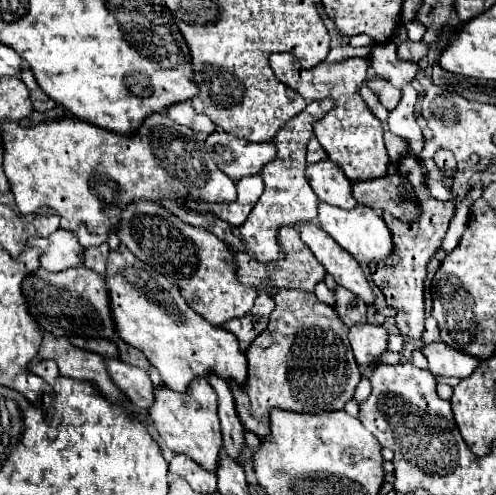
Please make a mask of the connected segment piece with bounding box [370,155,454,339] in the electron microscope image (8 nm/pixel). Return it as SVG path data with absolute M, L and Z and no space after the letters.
M406 155L400 161L400 173L406 175L414 187L414 193L418 195L418 201L422 205L422 215L418 221L414 223L402 223L398 219L394 219L392 215L382 215L388 229L392 231L394 237L394 245L396 251L400 255L400 263L396 267L376 267L374 263L370 263L372 269L372 279L374 283L382 289L386 303L394 309L398 309L396 313L396 327L400 329L400 335L406 335L410 339L422 339L424 333L424 277L426 277L426 263L430 261L430 257L436 253L436 249L442 245L442 239L448 231L448 223L454 215L454 205L452 203L442 203L438 199L434 199L428 189L426 189L426 179L424 173L420 169L420 161L412 155Z

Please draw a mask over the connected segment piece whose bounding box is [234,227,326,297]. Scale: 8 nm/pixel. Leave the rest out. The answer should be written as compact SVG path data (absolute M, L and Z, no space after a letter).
M282 227L278 233L280 245L286 253L286 257L282 261L276 263L268 263L262 265L258 261L250 261L246 255L242 253L234 253L234 259L238 263L238 281L246 287L254 287L254 289L266 289L268 295L276 295L278 289L300 289L300 291L314 291L314 287L324 281L326 269L316 261L316 257L312 255L312 251L308 249L306 243L302 243L300 233L294 227Z

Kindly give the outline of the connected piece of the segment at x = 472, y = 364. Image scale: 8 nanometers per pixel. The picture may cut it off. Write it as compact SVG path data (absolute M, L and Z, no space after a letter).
M430 343L422 347L422 353L426 355L430 363L430 373L436 377L458 377L466 379L474 373L480 359L474 359L472 355L460 353L446 343Z

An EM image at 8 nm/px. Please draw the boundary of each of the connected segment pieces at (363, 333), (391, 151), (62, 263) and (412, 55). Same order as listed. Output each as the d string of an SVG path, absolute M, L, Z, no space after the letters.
M354 325L350 327L348 339L364 375L380 363L382 353L388 349L388 331L382 325Z
M389 130L384 132L385 146L392 162L399 161L408 152L407 143L400 137L392 134Z
M58 229L50 237L32 237L28 241L30 247L42 249L42 267L46 271L58 273L70 267L82 265L82 251L84 247L78 243L76 235L70 231Z
M406 39L406 41L402 41L400 45L398 45L398 59L406 59L406 61L420 61L422 57L426 57L428 55L428 45L424 43L424 41L418 41L418 43L414 43L414 41L410 41L410 39Z

